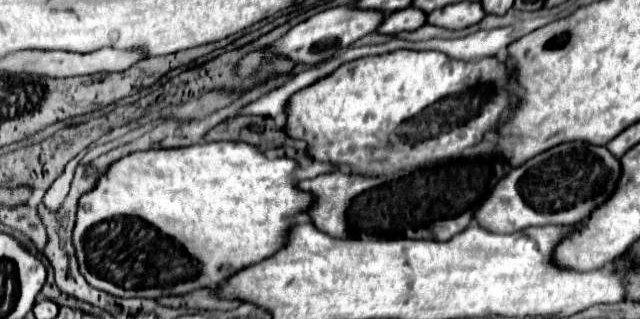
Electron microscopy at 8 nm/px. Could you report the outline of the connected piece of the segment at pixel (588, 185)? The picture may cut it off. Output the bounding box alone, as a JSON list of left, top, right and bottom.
[474,142,620,234]

